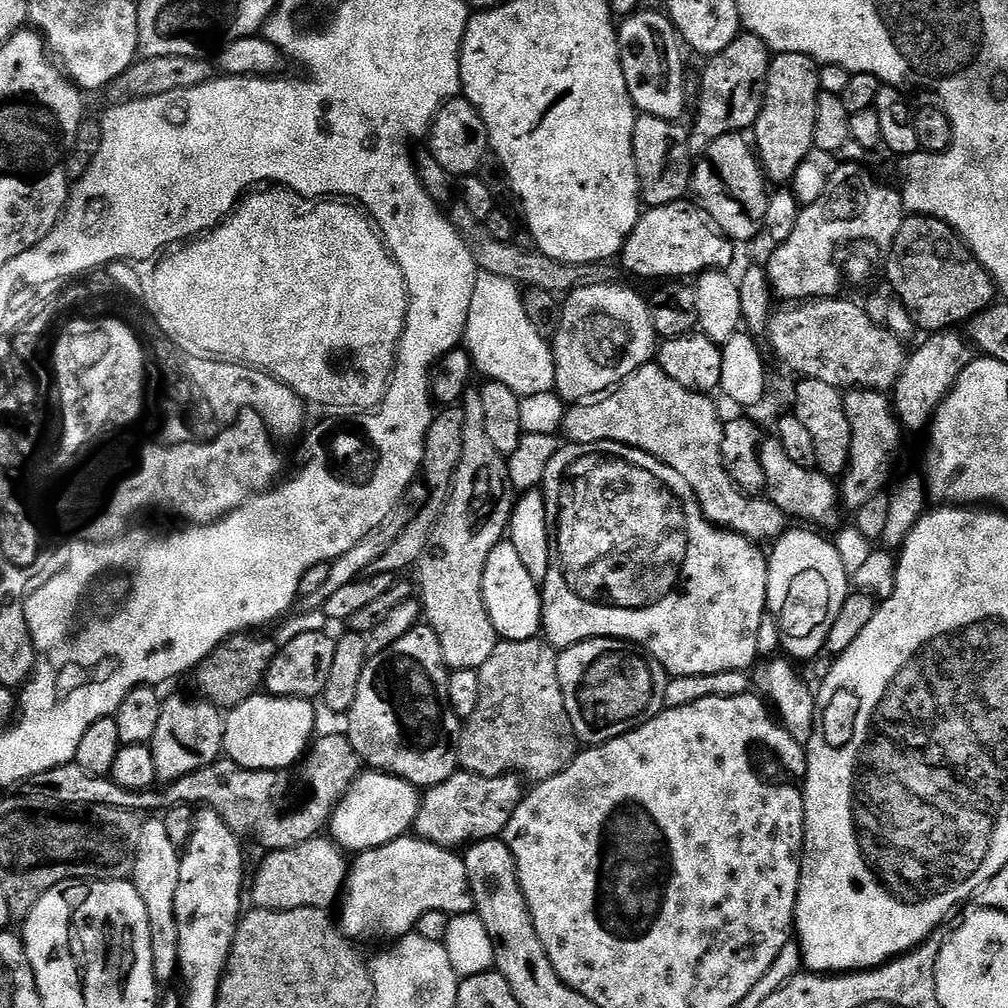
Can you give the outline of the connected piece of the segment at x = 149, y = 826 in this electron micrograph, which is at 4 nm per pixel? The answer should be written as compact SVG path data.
M148 818L140 825L138 854L130 880L146 906L146 918L150 918L150 950L154 962L154 978L164 986L178 976L178 918L174 918L174 894L178 891L178 870L181 853L166 835L163 819Z

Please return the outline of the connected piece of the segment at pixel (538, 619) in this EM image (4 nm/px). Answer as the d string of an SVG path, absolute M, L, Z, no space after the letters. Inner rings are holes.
M507 538L501 540L498 546L494 546L494 550L490 550L490 558L486 558L482 594L486 610L490 614L490 622L494 622L494 630L500 640L526 642L541 635L544 623L541 585L534 578L530 578L518 550L514 550L512 541Z

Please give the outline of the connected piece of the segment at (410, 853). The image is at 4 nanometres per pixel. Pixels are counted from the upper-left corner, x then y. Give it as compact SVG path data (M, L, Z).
M412 834L398 838L394 842L386 842L386 846L366 850L351 861L339 908L340 930L353 942L376 940L379 936L392 936L391 938L407 936L415 929L418 918L422 918L422 914L430 910L447 912L449 917L459 916L462 912L471 912L472 895L468 889L464 857L453 849L431 844Z

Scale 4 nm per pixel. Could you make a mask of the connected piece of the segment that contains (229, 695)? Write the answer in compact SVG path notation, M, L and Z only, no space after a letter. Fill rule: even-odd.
M264 634L232 636L196 667L194 677L203 699L221 710L231 710L261 691L264 676L270 670L270 662L274 662L276 657L278 644L270 637L260 635Z

